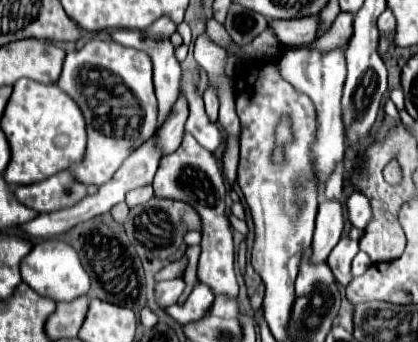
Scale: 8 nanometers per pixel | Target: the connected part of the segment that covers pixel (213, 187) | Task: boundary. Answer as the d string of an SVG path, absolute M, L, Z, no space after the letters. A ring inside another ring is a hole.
M184 134L180 148L160 160L154 178L154 196L182 200L190 204L202 220L202 254L198 262L198 280L208 284L214 294L238 294L238 282L234 274L234 242L232 226L226 214L226 182L222 168L218 166L214 154L198 144L192 134Z

